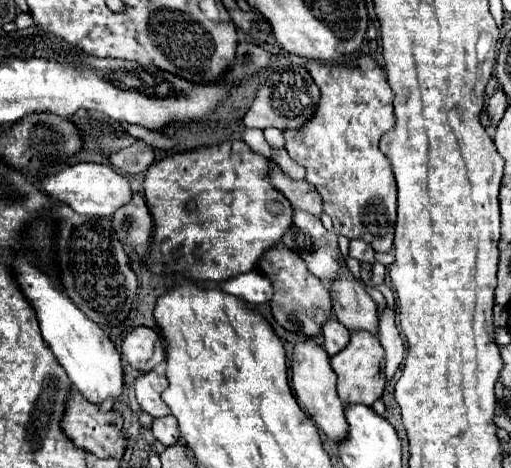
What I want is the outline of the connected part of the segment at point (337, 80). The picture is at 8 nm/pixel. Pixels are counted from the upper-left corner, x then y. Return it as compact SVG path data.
M357 59L357 65L317 65L315 61L307 63L307 69L313 81L321 89L321 101L317 111L307 125L295 131L285 131L285 149L289 157L303 165L307 175L305 181L311 183L321 199L323 211L331 217L333 227L337 233L345 235L347 239L363 239L367 241L377 253L387 253L393 247L393 227L395 227L395 211L397 211L397 187L393 181L393 171L387 157L379 151L379 139L395 127L395 113L393 113L393 93L385 81L385 73L381 67L369 59Z

